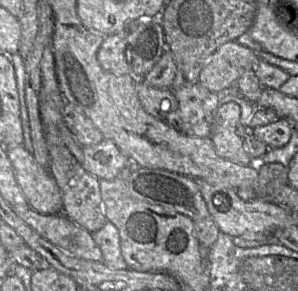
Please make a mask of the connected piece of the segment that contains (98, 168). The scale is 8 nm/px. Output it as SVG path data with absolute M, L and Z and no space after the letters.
M103 138L93 146L82 147L83 168L97 179L115 178L132 162L113 141Z

